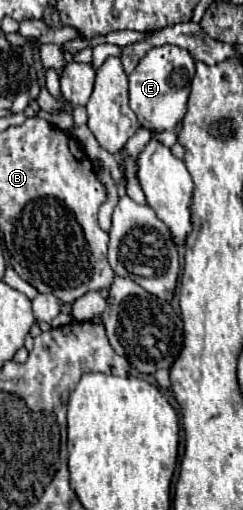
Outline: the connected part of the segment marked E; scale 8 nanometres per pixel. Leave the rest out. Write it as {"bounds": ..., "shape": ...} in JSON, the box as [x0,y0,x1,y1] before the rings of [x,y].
{"bounds":[130,44,194,132],"shape":[[[164,44],[148,50],[148,54],[138,62],[130,78],[130,108],[134,110],[142,128],[150,132],[174,130],[180,126],[186,104],[190,96],[190,80],[194,78],[194,58],[188,50]]]}

